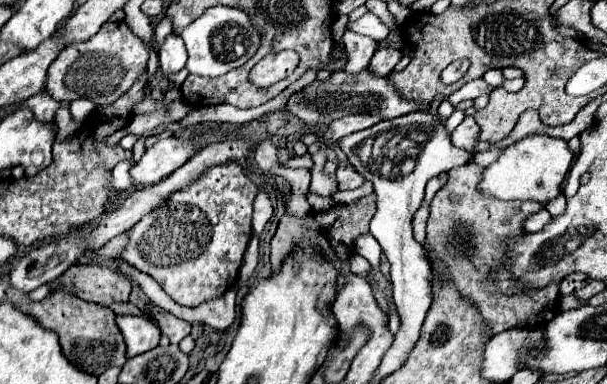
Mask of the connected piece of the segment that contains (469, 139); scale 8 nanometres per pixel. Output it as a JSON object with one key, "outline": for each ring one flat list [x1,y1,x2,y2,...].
{"outline":[[465,117,463,123,453,131,453,143,457,143,459,149,471,151,473,145,477,143,477,135,479,135,479,125,475,123,473,117]]}

